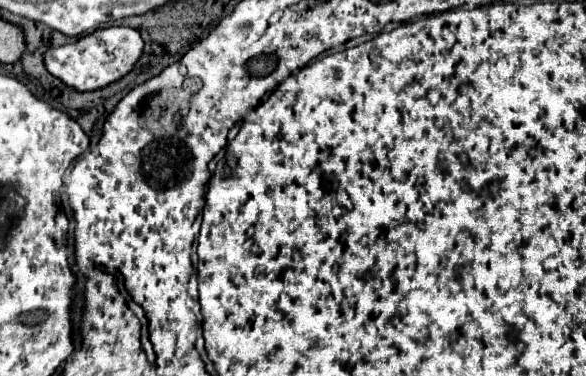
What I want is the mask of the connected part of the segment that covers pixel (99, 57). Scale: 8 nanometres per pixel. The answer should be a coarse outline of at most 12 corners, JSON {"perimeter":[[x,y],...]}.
{"perimeter":[[106,27],[48,49],[46,69],[78,91],[128,75],[136,29]]}

